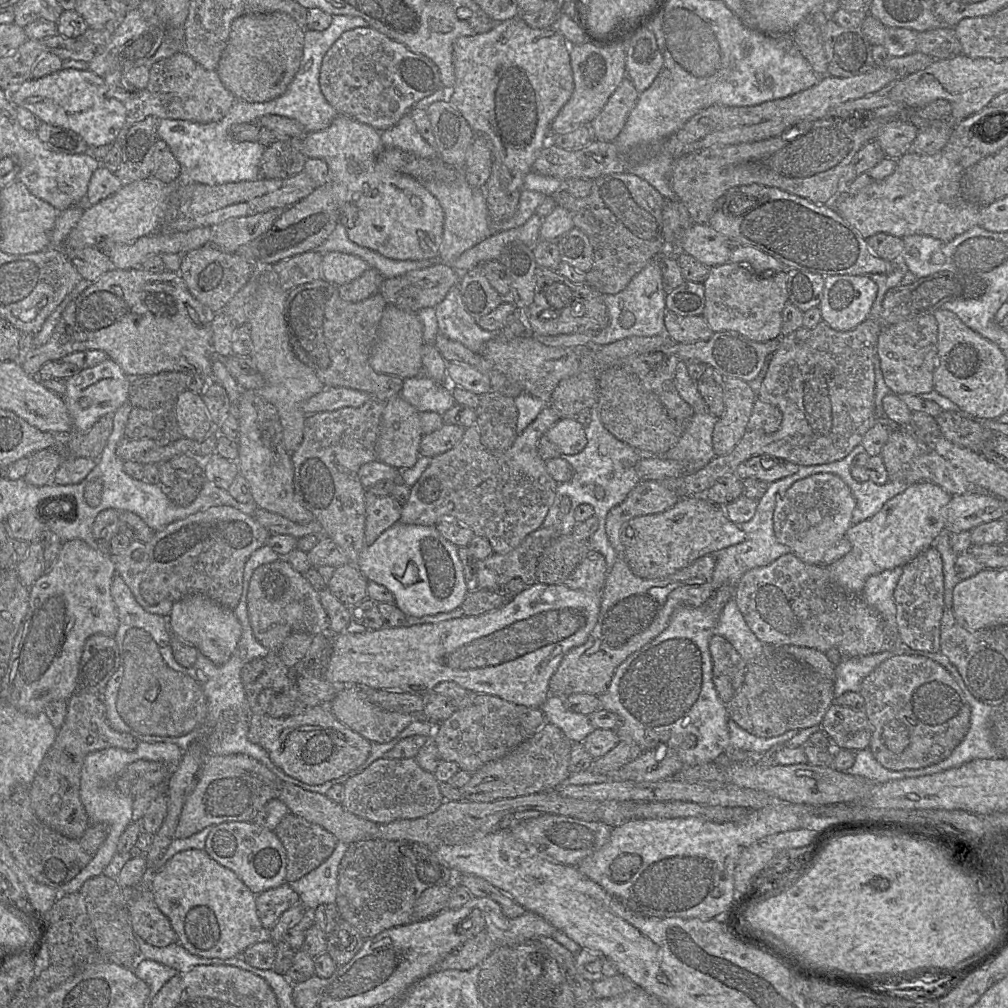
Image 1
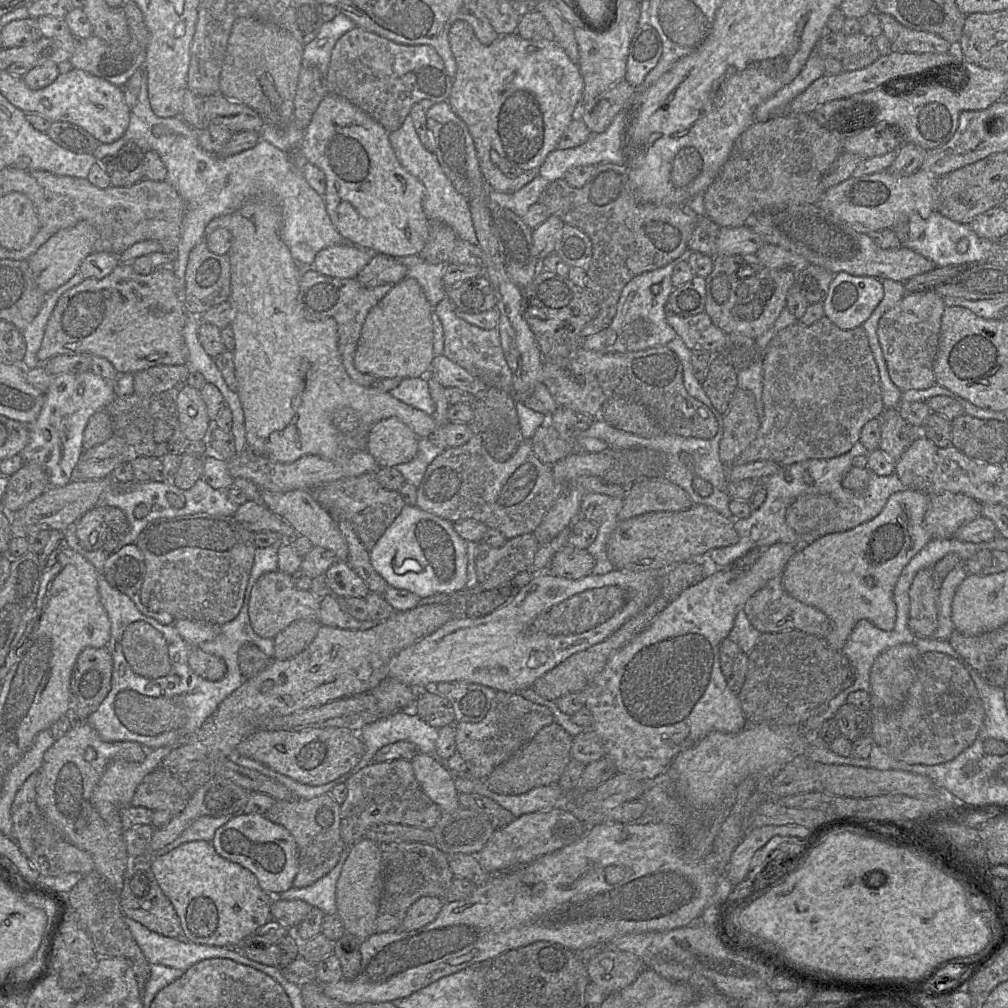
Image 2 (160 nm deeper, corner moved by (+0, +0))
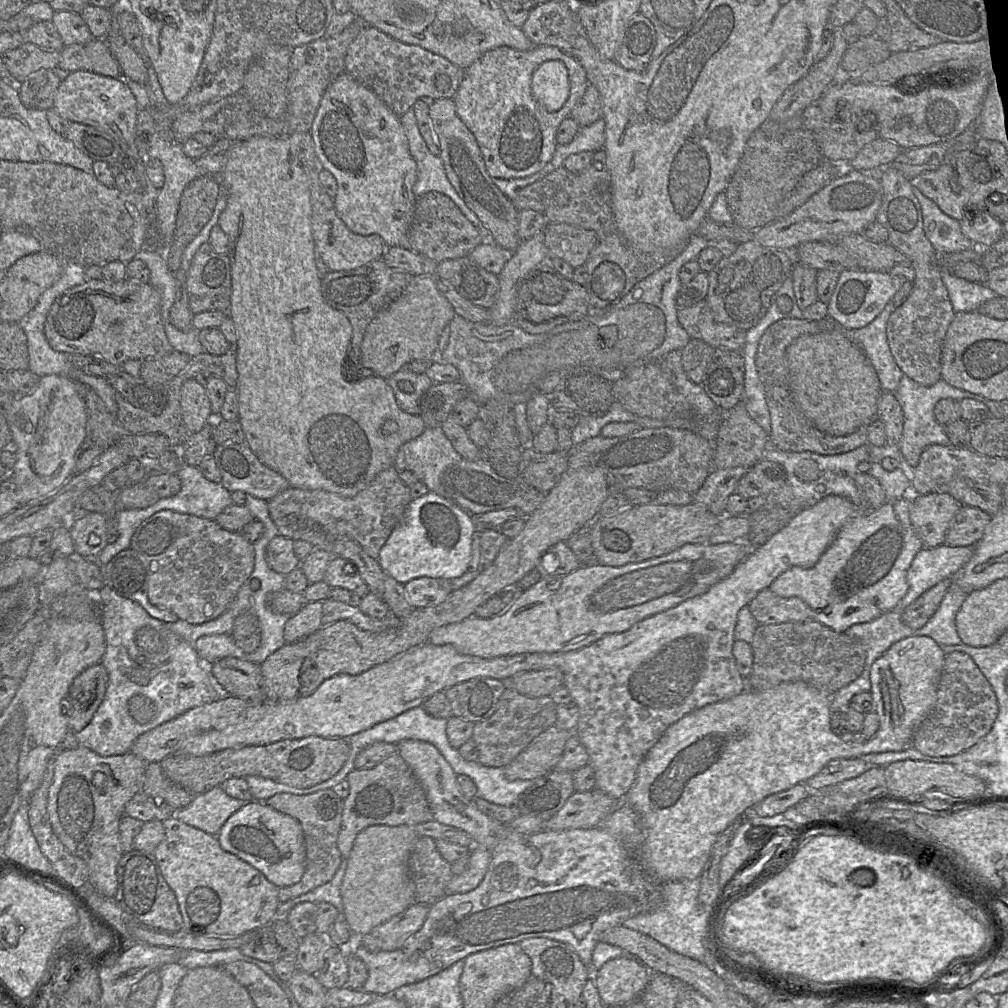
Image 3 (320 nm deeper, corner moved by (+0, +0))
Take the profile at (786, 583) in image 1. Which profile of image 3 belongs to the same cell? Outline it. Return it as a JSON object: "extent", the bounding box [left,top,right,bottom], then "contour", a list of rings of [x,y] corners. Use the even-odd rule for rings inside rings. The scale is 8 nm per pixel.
{"extent":[748,588,814,625],"contour":[[[766,588],[748,604],[760,625],[802,622],[814,619],[813,610],[798,597],[781,597]]]}

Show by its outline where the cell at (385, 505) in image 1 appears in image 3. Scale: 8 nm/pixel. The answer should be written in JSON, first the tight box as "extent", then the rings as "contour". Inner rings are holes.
{"extent":[267,466,411,559],"contour":[[[393,466],[381,471],[373,481],[353,497],[343,497],[324,490],[288,487],[267,501],[278,535],[309,542],[335,556],[336,545],[353,540],[373,559],[401,520],[411,501],[409,487],[398,477]]]}

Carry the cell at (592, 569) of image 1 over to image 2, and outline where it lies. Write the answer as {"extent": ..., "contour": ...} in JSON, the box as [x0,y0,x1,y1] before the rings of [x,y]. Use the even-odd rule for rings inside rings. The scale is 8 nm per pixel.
{"extent":[548,544,595,580],"contour":[[[568,544],[562,546],[552,557],[548,572],[570,580],[577,580],[591,574],[595,559],[587,549]]]}

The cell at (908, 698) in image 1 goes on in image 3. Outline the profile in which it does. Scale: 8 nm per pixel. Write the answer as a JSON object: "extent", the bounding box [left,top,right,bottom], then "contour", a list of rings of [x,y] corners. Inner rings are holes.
{"extent":[911,652,998,756],"contour":[[[963,652],[946,654],[933,710],[915,730],[911,746],[927,756],[952,756],[975,745],[992,728],[998,702],[985,676]]]}

